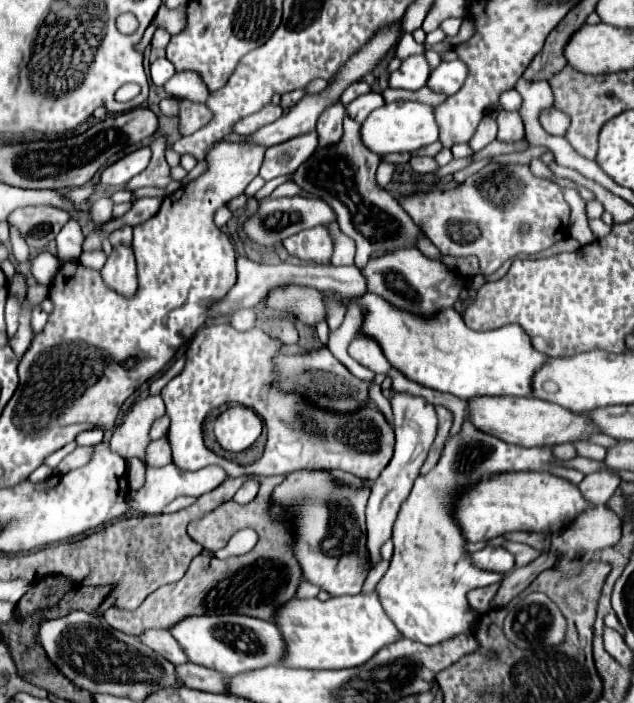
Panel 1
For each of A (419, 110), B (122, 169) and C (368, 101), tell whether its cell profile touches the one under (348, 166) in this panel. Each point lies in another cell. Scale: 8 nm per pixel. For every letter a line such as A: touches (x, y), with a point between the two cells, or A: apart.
A: touches (365, 145)
B: apart
C: touches (353, 119)

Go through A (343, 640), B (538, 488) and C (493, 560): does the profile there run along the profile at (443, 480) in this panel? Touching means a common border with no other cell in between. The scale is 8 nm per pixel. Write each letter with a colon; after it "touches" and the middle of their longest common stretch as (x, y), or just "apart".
A: touches (386, 613)
B: touches (497, 474)
C: touches (484, 568)

